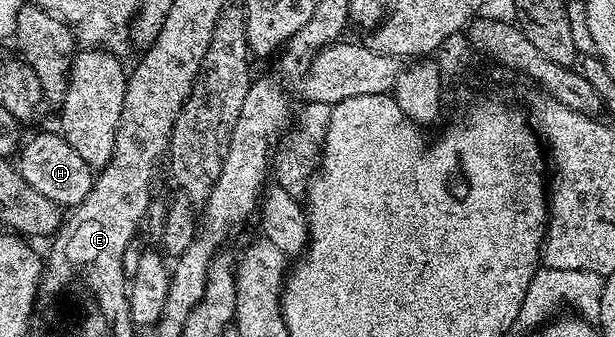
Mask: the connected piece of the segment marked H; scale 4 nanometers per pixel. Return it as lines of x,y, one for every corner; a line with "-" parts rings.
42,132
32,137
27,144
25,141
17,153
16,167
32,190
44,194
44,198
52,198
52,202
69,210
88,198
88,190
92,190
96,172
88,166
88,162
84,162
84,158
80,158
80,154
76,154
76,150
72,150
65,136
54,132

